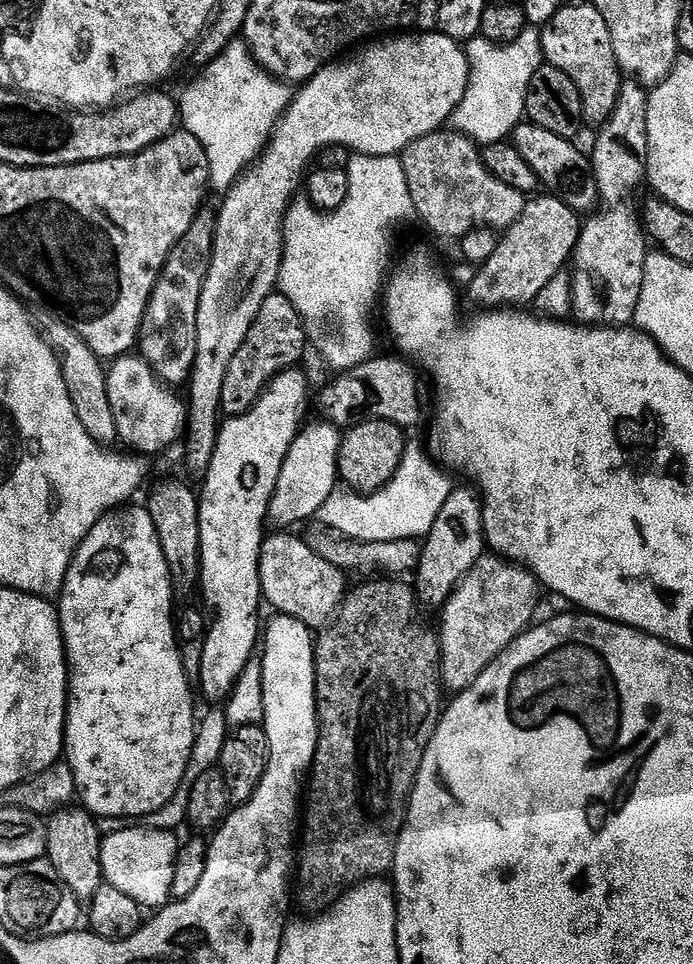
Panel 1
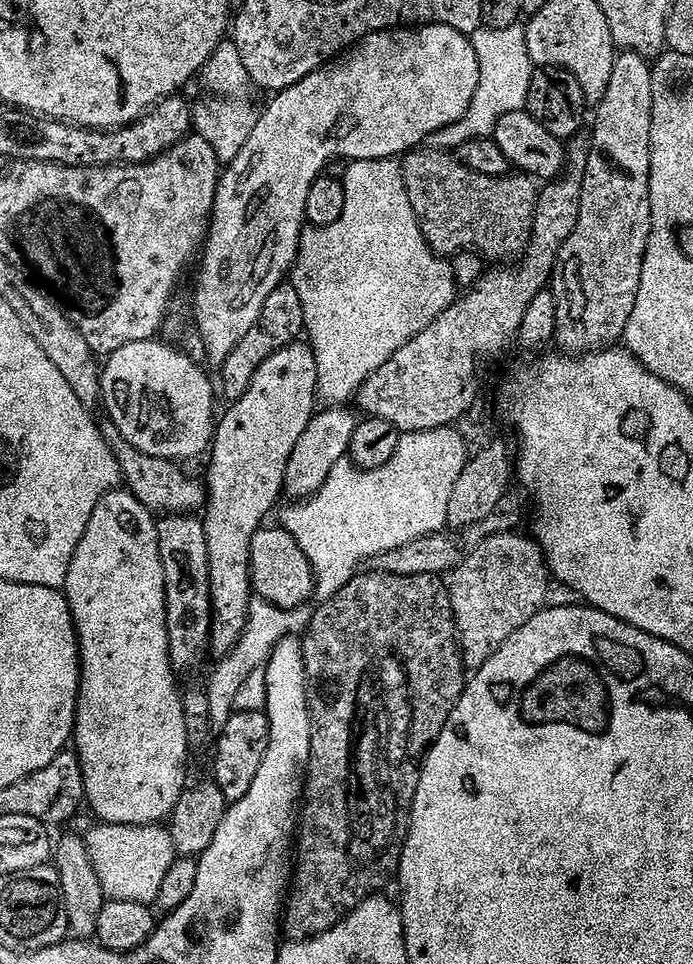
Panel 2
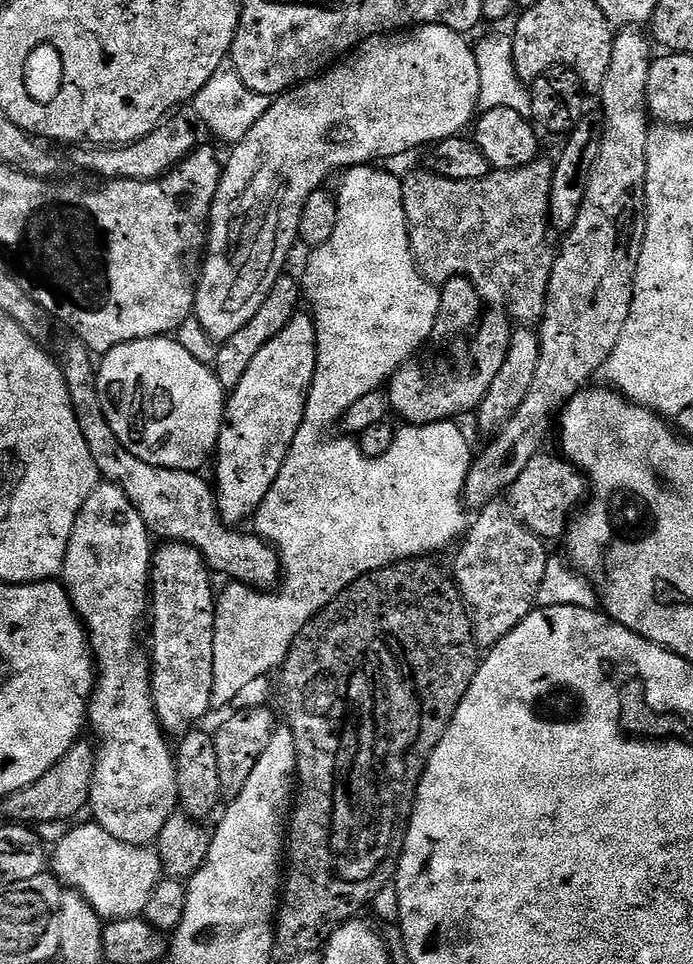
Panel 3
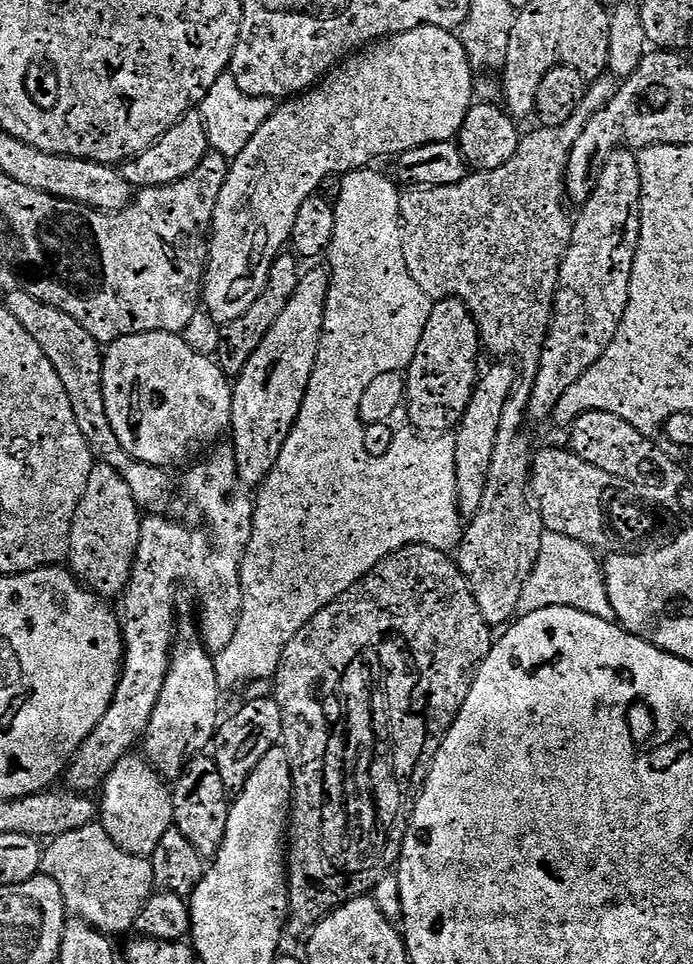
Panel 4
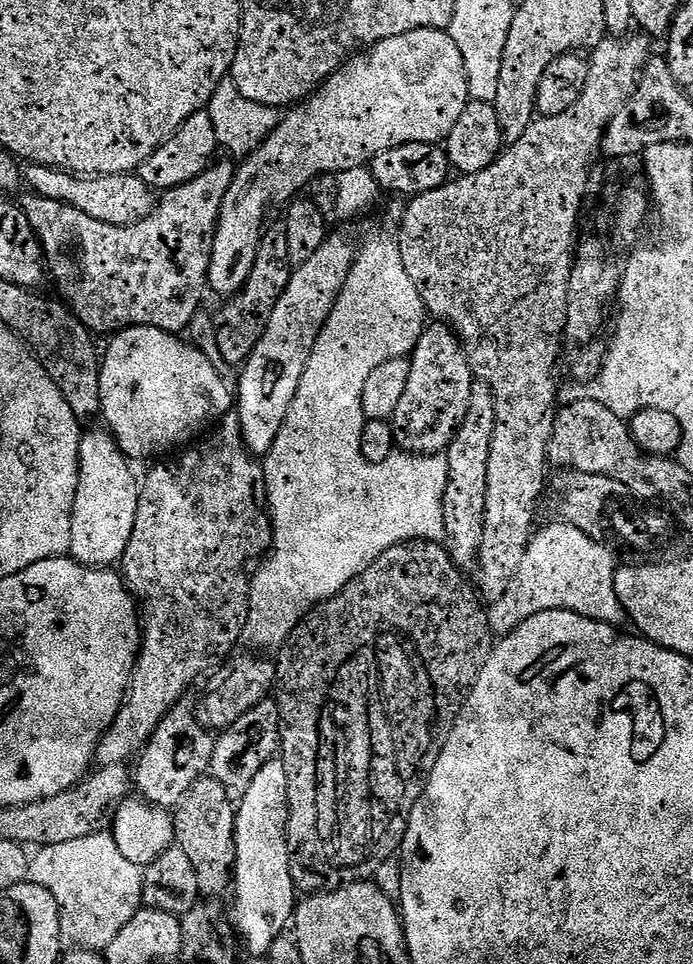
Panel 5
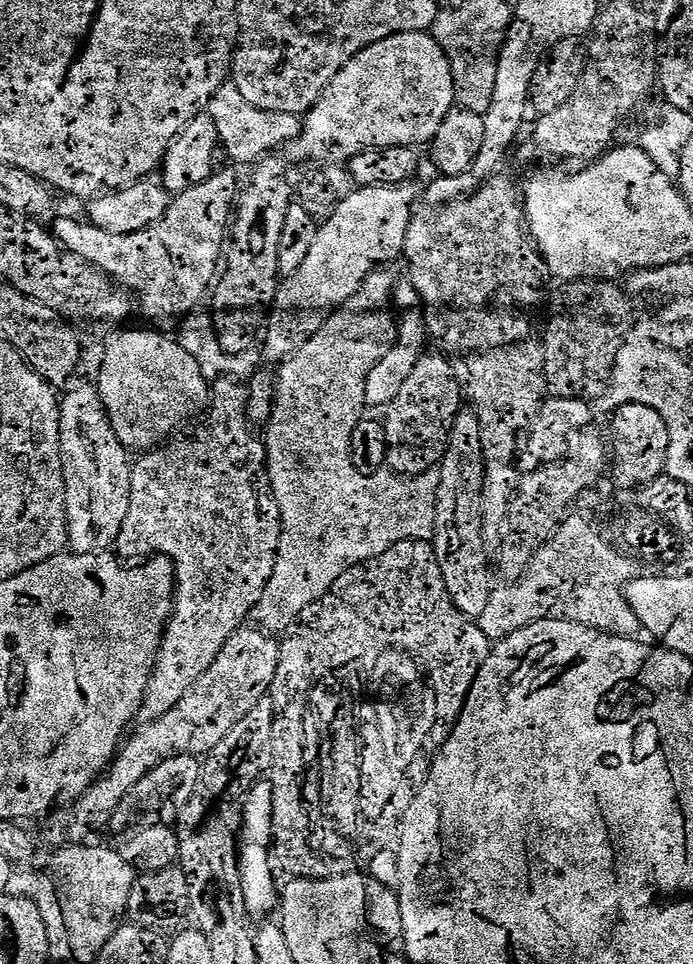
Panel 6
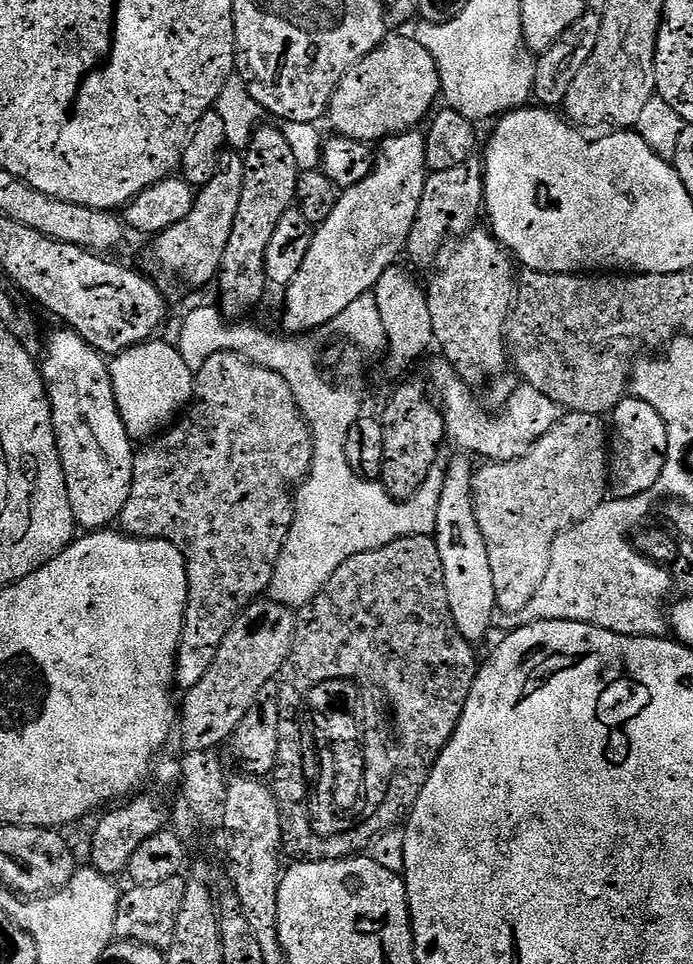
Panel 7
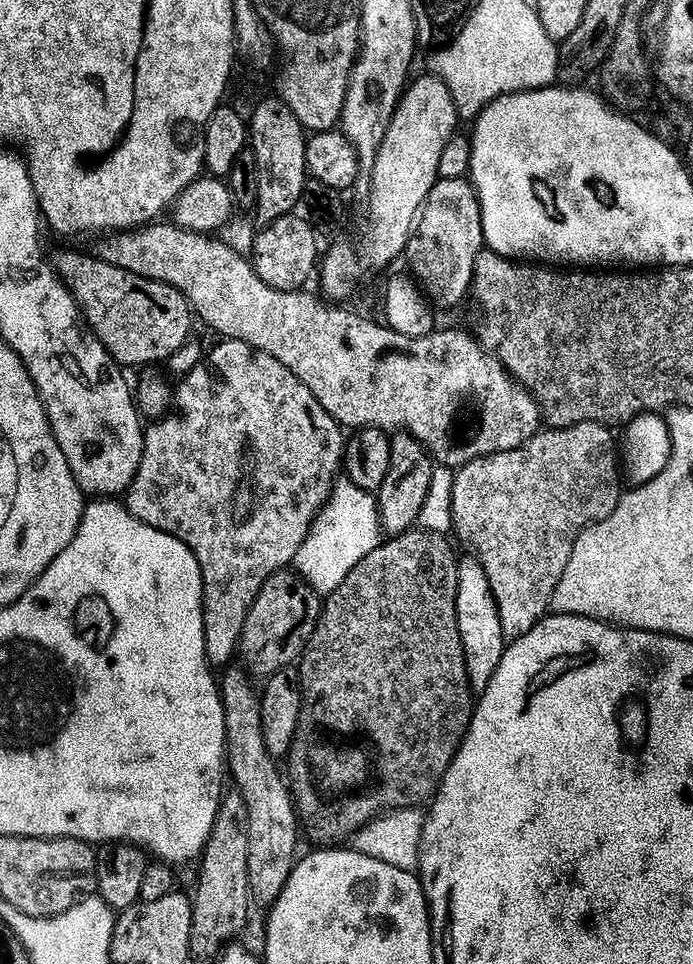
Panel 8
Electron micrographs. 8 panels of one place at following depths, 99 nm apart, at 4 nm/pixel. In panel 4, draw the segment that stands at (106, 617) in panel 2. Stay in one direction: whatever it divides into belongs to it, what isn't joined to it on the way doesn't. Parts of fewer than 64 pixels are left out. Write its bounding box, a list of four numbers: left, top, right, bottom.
[67,463,174,857]

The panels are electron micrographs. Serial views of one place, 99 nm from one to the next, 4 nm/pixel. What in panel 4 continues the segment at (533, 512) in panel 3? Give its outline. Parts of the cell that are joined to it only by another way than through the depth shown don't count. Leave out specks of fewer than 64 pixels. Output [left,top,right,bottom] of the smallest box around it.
[530,447,619,549]

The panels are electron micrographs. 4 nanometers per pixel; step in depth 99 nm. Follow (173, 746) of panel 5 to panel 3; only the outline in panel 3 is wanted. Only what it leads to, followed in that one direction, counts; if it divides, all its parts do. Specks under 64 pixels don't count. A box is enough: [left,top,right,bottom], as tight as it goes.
[150,542,217,738]

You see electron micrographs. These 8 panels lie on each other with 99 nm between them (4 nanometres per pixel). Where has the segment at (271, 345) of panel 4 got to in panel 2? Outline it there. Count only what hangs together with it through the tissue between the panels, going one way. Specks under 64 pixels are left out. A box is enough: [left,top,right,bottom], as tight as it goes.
[202,342,318,658]

